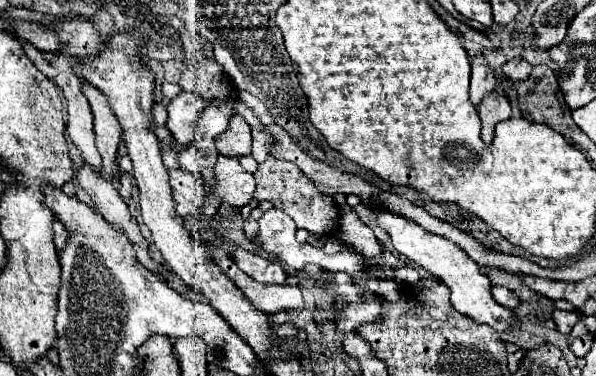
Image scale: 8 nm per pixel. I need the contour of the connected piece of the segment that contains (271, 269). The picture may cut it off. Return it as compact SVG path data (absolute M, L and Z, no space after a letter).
M238 248L234 254L236 264L256 282L262 284L284 284L288 280L288 270L278 264L278 262L270 262L268 258L256 254L256 252L248 252Z

